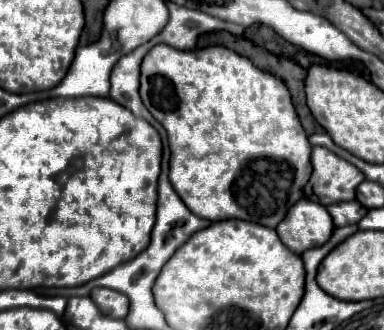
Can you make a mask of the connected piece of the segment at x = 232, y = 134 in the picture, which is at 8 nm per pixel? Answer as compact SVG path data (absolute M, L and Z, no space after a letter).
M158 44L154 46L144 62L142 62L142 78L140 78L140 96L144 106L148 108L148 112L166 128L168 132L168 142L170 142L170 182L174 186L174 190L180 194L182 202L194 212L200 214L200 218L206 218L210 222L220 222L220 220L230 220L230 218L238 218L238 220L248 220L248 222L256 222L268 228L276 228L284 216L288 214L288 210L302 198L302 188L306 186L310 174L312 174L312 166L310 166L310 142L308 136L298 120L298 114L292 106L292 98L288 88L284 86L284 82L268 72L262 72L260 68L256 68L248 58L234 54L232 50L224 48L224 46L212 46L206 50L186 50L180 52L176 48L170 48L166 44Z

